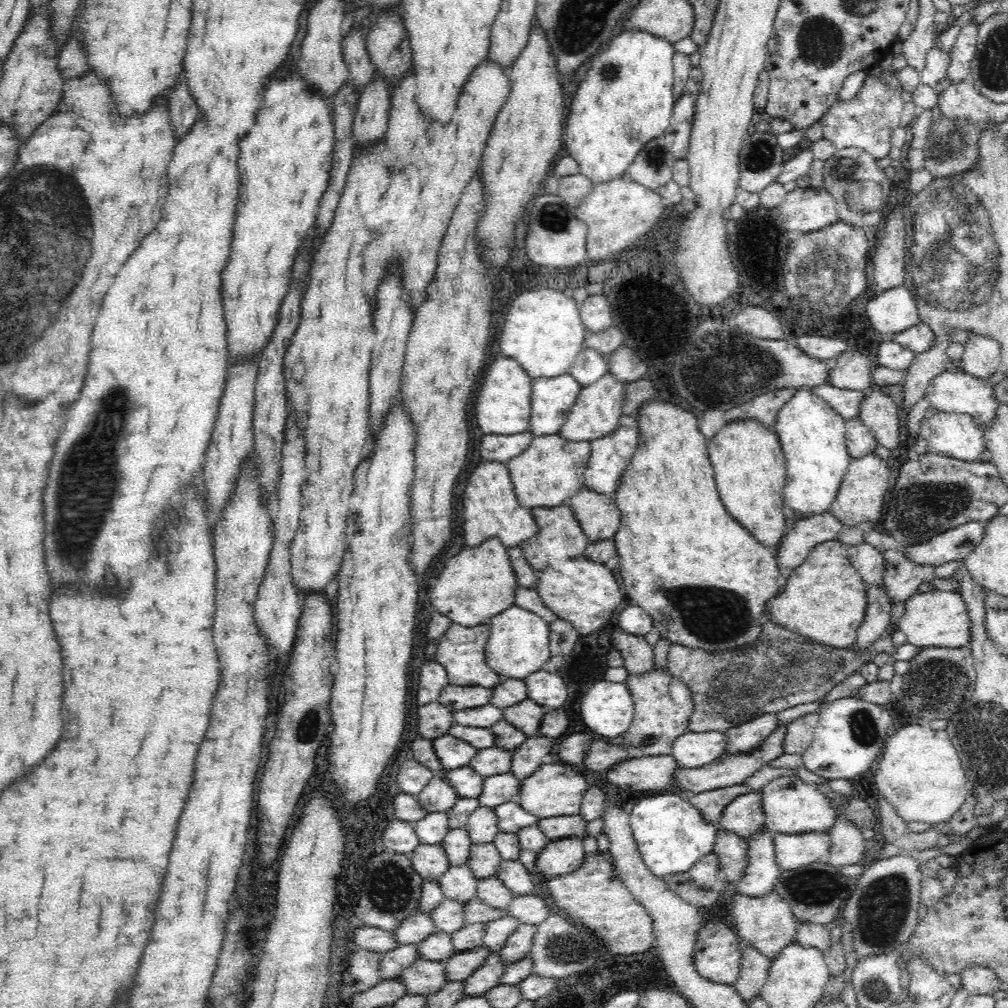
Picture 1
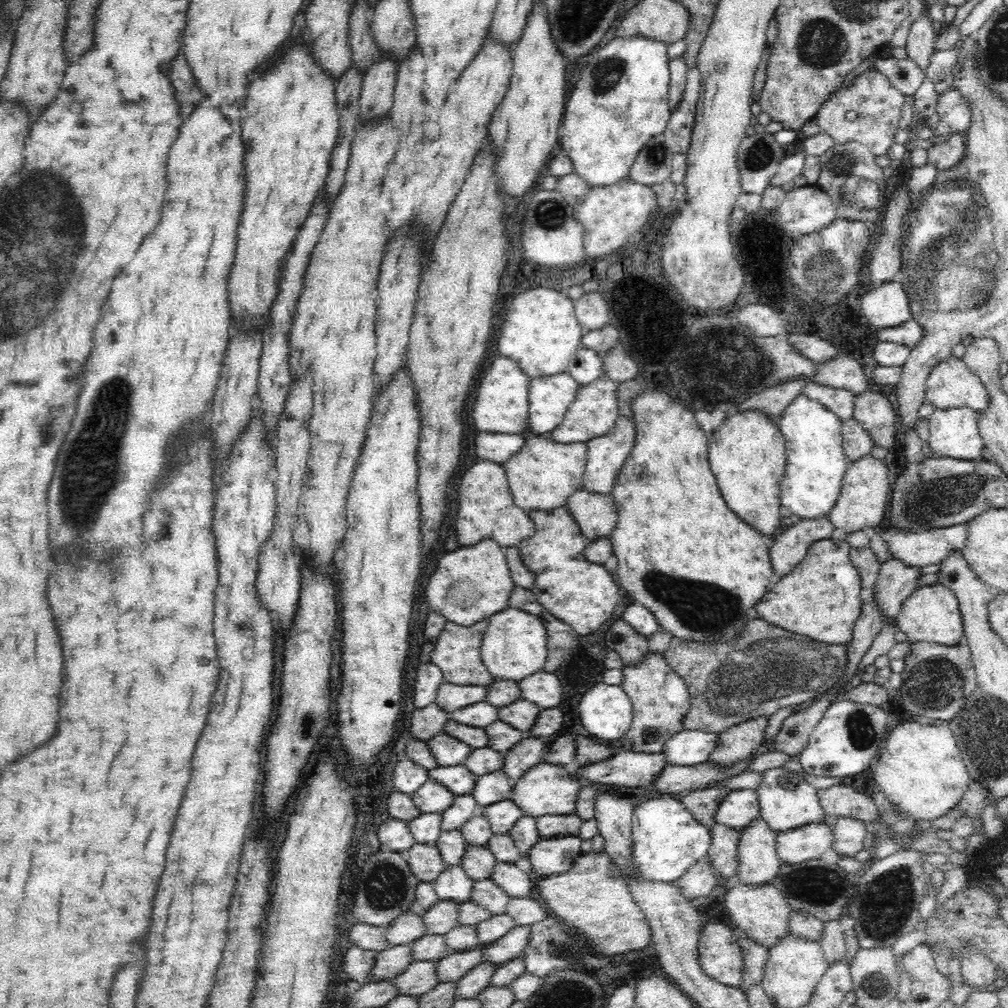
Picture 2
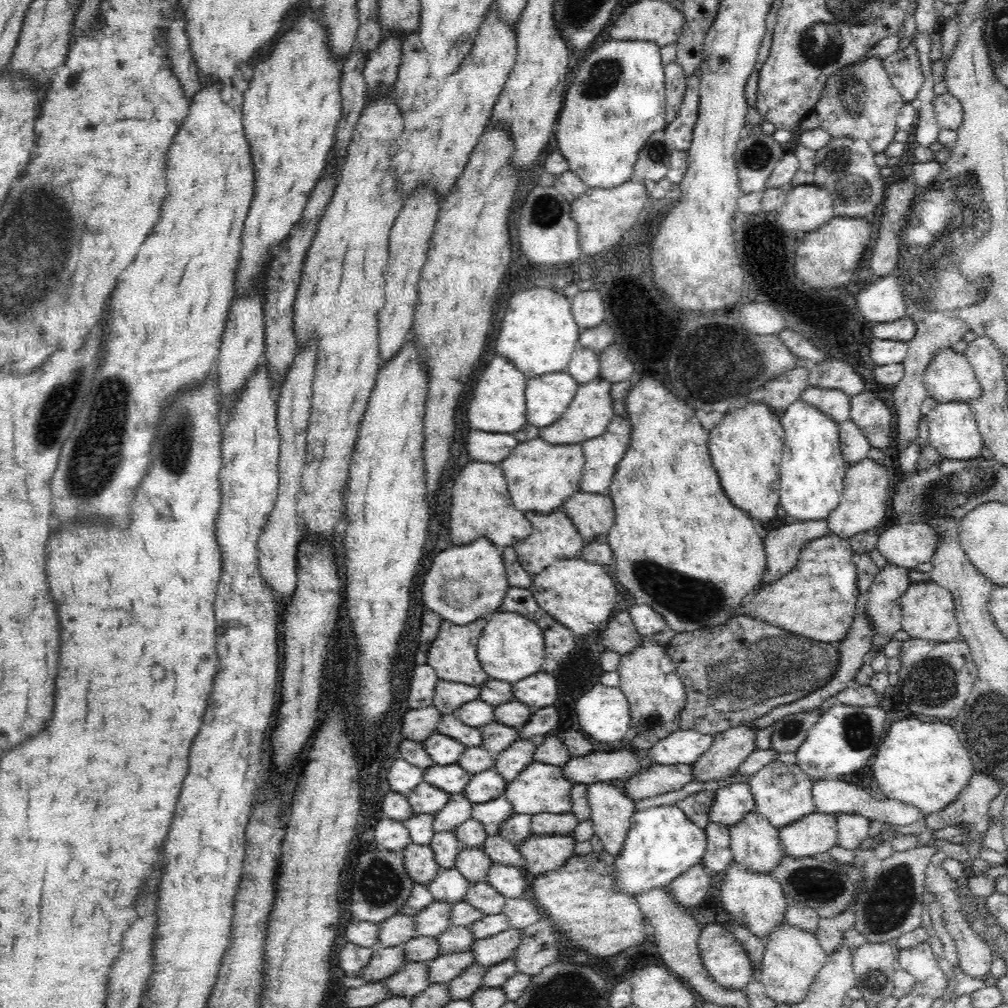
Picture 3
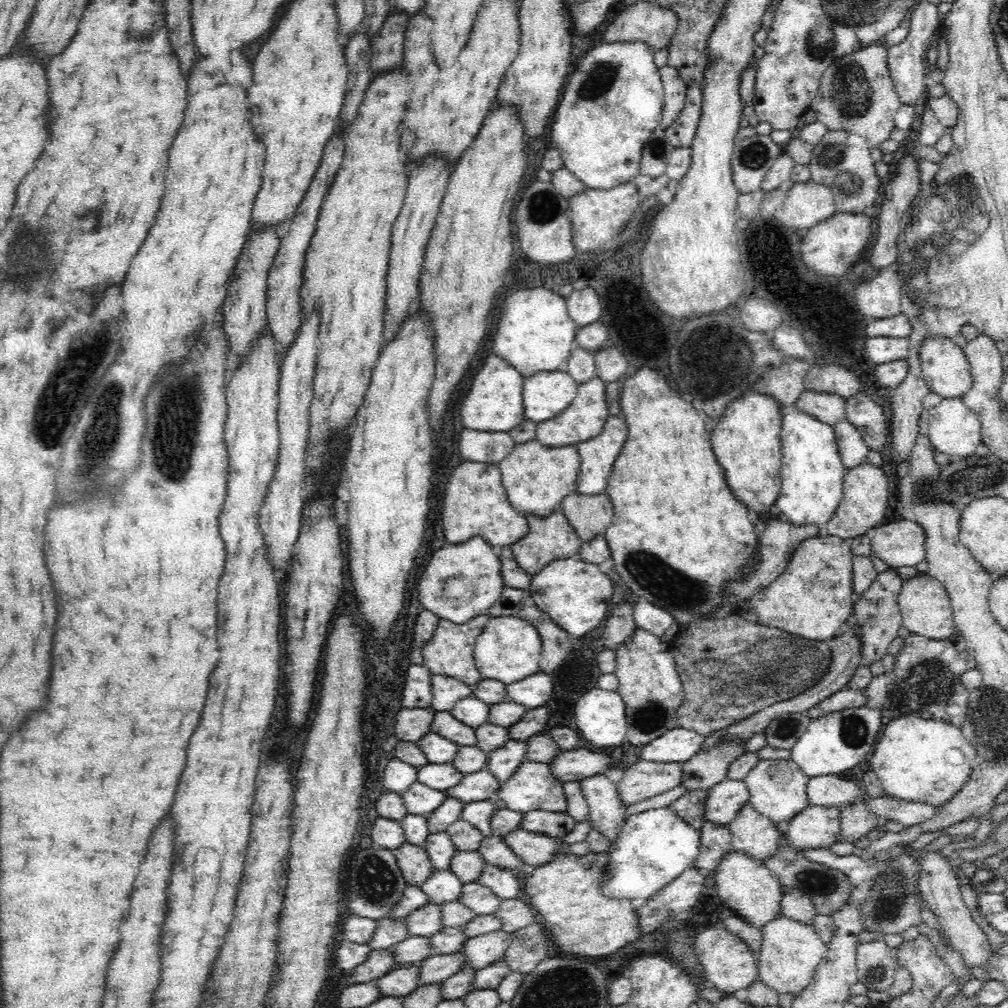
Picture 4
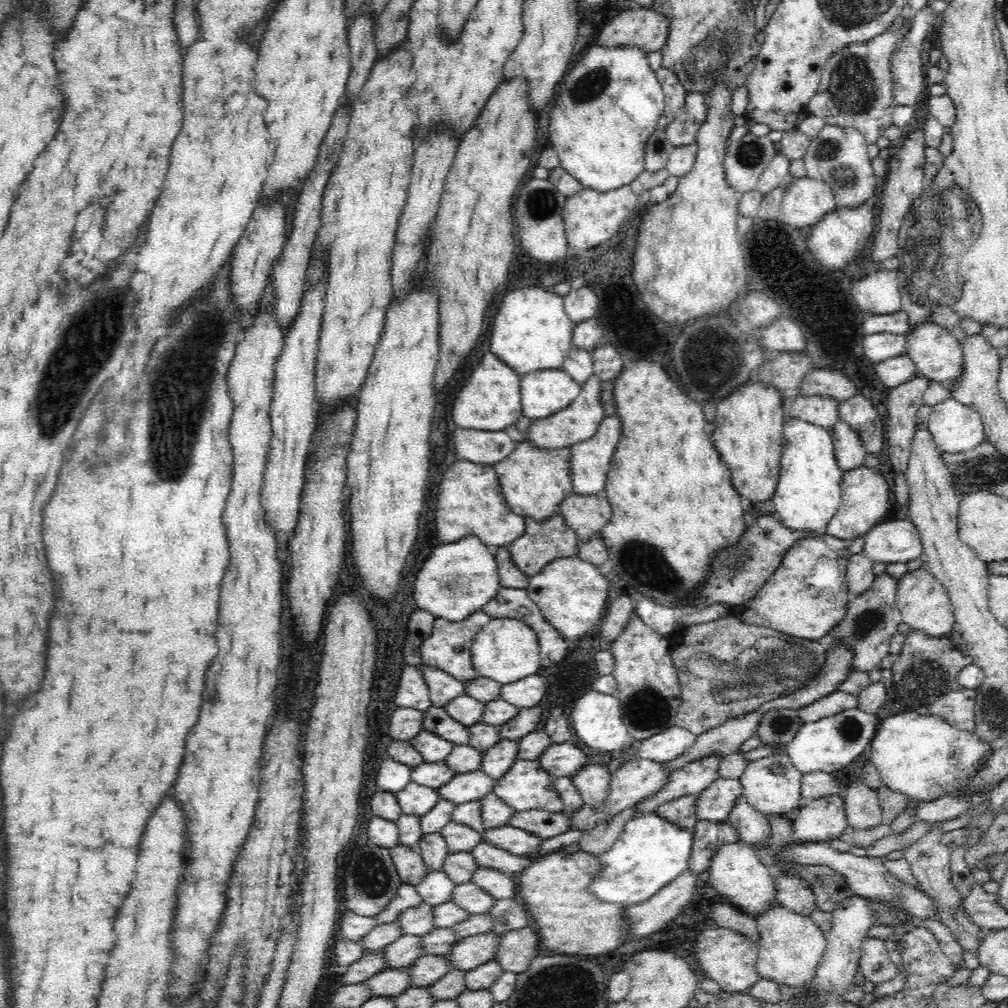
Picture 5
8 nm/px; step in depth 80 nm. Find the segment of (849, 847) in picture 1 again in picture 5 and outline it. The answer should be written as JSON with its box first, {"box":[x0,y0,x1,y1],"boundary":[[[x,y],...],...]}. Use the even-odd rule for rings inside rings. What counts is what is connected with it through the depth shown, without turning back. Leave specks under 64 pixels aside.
{"box":[842,777,882,830],"boundary":[[[862,777],[856,778],[844,789],[845,793],[842,795],[845,802],[847,828],[866,830],[882,823],[882,810],[877,790],[870,788]]]}

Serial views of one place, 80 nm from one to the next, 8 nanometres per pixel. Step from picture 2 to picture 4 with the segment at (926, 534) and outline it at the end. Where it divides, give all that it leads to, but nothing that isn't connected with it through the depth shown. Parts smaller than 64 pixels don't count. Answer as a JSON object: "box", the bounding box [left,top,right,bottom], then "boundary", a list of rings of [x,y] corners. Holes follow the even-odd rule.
{"box":[870,519,925,567],"boundary":[[[900,519],[874,527],[870,533],[871,554],[890,567],[915,566],[925,560],[925,529]]]}

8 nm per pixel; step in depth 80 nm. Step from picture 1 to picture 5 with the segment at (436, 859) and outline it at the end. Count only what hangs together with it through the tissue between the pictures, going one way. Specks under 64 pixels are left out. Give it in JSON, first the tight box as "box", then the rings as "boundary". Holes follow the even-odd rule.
{"box":[390,845,430,887],"boundary":[[[397,845],[390,849],[393,864],[398,872],[398,877],[402,883],[416,887],[424,880],[424,876],[430,871],[424,865],[424,859],[416,847],[406,847]]]}

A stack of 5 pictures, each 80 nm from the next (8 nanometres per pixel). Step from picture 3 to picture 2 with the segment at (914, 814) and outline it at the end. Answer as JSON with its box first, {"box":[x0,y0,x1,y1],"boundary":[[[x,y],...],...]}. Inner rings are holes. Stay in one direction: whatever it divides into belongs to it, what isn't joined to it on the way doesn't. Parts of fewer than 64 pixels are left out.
{"box":[817,785,881,825],"boundary":[[[850,785],[817,789],[817,797],[820,807],[828,816],[856,818],[866,825],[876,823],[881,816],[874,799]]]}

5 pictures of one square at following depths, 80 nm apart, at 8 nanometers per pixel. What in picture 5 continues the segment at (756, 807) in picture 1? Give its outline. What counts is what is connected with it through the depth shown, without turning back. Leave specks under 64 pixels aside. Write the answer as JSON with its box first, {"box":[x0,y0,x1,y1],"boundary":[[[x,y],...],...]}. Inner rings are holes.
{"box":[696,777,742,822],"boundary":[[[718,777],[708,788],[705,788],[696,797],[696,817],[709,822],[724,822],[730,816],[730,810],[736,804],[736,798],[742,795],[742,785],[739,779]]]}

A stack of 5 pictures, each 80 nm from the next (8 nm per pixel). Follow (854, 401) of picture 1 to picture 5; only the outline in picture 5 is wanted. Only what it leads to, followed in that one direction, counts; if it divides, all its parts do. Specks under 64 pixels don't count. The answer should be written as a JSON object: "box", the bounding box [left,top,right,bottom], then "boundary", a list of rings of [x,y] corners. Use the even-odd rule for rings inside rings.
{"box":[786,396,840,428],"boundary":[[[798,396],[787,404],[786,418],[801,418],[810,424],[830,428],[840,421],[840,403],[822,396]]]}

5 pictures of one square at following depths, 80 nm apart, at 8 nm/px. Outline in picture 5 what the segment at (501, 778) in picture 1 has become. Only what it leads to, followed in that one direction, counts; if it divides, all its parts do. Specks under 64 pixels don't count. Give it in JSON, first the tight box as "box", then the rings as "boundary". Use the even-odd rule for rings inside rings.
{"box":[437,768,495,806],"boundary":[[[481,768],[471,773],[455,774],[455,777],[437,791],[440,799],[449,800],[455,806],[471,800],[480,800],[493,790],[495,780]]]}

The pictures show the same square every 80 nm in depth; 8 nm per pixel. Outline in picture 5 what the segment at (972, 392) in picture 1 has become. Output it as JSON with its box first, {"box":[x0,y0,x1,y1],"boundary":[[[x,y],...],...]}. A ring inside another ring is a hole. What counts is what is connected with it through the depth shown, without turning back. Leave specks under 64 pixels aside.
{"box":[906,324,965,392],"boundary":[[[921,324],[920,327],[911,329],[906,335],[906,355],[915,363],[924,381],[934,380],[950,392],[954,392],[954,388],[961,384],[965,372],[965,358],[961,343],[954,338],[950,330],[931,324]]]}

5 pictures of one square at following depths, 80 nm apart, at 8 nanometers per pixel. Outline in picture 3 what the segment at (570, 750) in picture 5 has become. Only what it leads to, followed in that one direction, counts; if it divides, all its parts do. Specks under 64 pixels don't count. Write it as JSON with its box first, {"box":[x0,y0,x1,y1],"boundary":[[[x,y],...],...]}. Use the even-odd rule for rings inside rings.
{"box":[561,751,651,784],"boundary":[[[594,751],[593,753],[570,757],[561,766],[562,774],[572,783],[592,784],[593,782],[612,782],[614,779],[626,782],[632,775],[643,771],[651,760],[642,760],[634,751]]]}

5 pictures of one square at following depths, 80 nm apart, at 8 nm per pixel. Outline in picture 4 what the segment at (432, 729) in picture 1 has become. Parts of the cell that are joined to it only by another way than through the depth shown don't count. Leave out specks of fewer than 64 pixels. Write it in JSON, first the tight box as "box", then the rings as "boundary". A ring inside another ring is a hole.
{"box":[394,708,436,742],"boundary":[[[404,708],[396,715],[394,734],[406,742],[417,742],[427,732],[431,731],[432,719],[436,709],[430,708]]]}

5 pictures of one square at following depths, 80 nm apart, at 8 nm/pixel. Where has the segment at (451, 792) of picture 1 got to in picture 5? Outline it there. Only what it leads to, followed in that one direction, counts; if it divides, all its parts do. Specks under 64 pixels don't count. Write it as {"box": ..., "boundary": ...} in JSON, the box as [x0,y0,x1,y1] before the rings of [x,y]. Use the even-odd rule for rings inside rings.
{"box":[395,781,438,818],"boundary":[[[410,781],[402,790],[395,792],[402,814],[418,818],[428,814],[438,804],[437,790]]]}

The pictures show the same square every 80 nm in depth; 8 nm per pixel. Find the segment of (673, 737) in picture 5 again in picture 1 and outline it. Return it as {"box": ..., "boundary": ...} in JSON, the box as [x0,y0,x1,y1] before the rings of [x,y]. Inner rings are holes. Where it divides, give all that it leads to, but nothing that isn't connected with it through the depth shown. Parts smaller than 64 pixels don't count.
{"box":[671,732,726,768],"boundary":[[[685,732],[673,744],[671,755],[680,767],[698,768],[724,756],[726,739],[722,732]]]}

